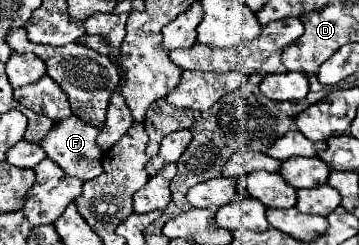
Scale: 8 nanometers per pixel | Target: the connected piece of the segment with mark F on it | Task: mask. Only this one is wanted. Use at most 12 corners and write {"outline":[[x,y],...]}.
{"outline":[[68,116],[40,142],[82,182],[102,174],[98,128]]}

